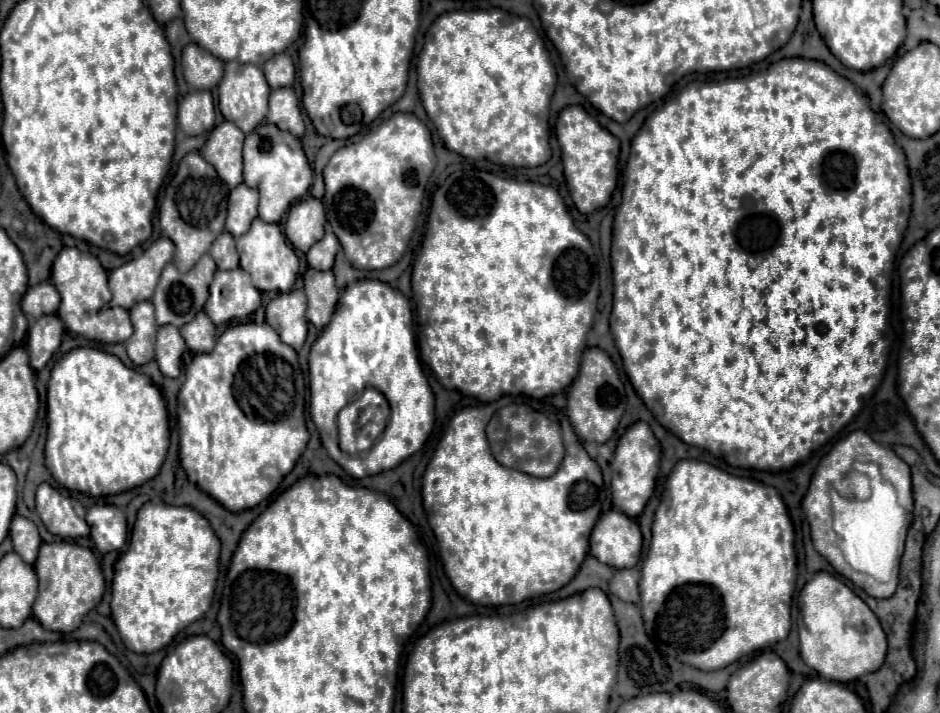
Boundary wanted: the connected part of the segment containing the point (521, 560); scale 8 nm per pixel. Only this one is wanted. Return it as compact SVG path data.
M489 406L485 408L463 408L461 412L457 412L453 416L453 420L449 422L449 428L445 432L445 436L441 438L433 458L429 460L427 464L427 470L423 474L423 508L425 508L425 514L429 518L429 526L433 528L435 532L435 538L439 542L439 552L441 552L441 560L443 560L443 568L445 568L445 574L447 578L451 580L453 588L469 602L473 604L481 604L481 606L505 606L505 604L519 604L523 600L529 600L529 598L537 598L537 596L543 596L543 594L549 594L549 592L555 592L559 588L563 588L579 570L581 562L585 560L587 556L587 550L589 550L589 536L591 536L591 530L601 514L601 504L599 504L599 488L603 484L603 476L601 476L601 470L599 466L589 458L589 454L579 446L577 454L567 454L563 458L563 464L561 468L557 470L555 476L551 478L533 478L529 474L523 474L523 472L517 472L517 470L511 470L511 468L505 468L501 466L493 454L491 454L491 448L487 444L487 438L485 438L485 426L487 422L491 420L495 410L491 410Z

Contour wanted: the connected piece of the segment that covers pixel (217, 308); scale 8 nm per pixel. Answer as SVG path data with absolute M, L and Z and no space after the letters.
M243 268L231 272L215 272L215 280L209 288L209 300L205 312L213 324L223 324L235 318L245 318L261 306L261 292L253 286Z

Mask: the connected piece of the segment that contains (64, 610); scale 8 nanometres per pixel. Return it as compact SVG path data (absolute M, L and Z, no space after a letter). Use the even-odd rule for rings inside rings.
M73 542L43 544L35 562L39 576L39 596L33 604L33 616L43 628L55 632L73 632L79 628L83 616L93 610L105 592L105 578L95 554Z

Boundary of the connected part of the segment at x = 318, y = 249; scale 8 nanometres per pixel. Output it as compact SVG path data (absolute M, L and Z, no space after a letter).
M327 230L323 240L319 240L319 244L311 246L311 250L307 252L307 262L315 270L331 270L337 250L339 250L339 240L335 240L335 234L331 230Z

